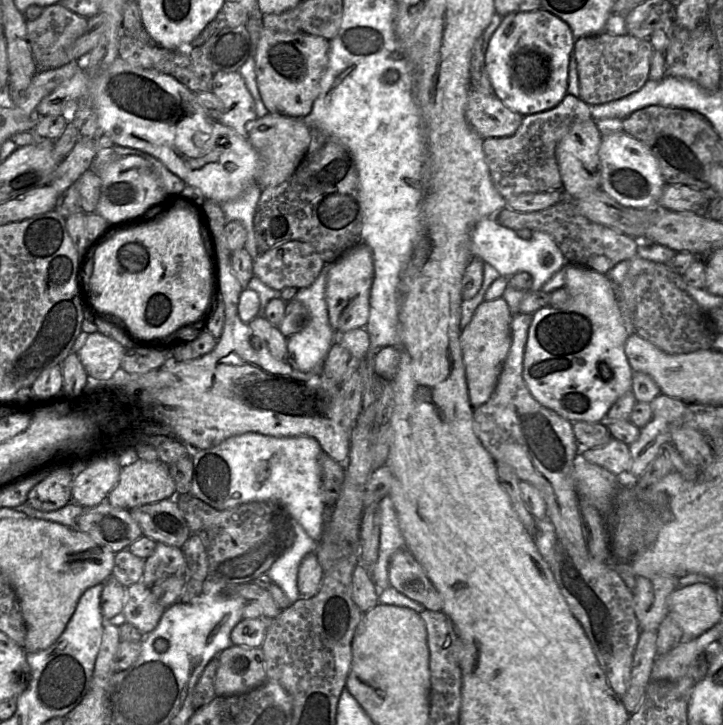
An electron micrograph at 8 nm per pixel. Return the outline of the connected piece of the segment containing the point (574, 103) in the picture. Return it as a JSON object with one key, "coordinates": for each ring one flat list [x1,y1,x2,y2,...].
{"coordinates":[[567,93,556,107,523,116,519,129,512,136,484,139,486,163,492,183,500,195,508,199,522,193,562,190,563,181,556,158,557,146,575,124,590,118,590,105,579,96]]}

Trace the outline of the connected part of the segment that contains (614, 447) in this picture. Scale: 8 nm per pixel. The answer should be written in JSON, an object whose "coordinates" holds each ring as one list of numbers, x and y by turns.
{"coordinates":[[613,437,605,445,583,448,581,454,587,461,597,464,615,475,629,471,631,466,629,446]]}

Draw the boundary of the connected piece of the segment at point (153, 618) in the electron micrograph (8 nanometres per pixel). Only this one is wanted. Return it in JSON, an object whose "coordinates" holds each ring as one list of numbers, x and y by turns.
{"coordinates":[[142,581,126,588,125,604,121,620,124,620,141,633,148,634,159,622,165,608,159,604,151,588]]}

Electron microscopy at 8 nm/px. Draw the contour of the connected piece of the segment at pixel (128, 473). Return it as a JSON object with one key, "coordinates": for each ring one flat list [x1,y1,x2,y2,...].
{"coordinates":[[137,461,122,467,119,480,106,500,115,508,133,508,174,498,176,487,169,466,161,461]]}

